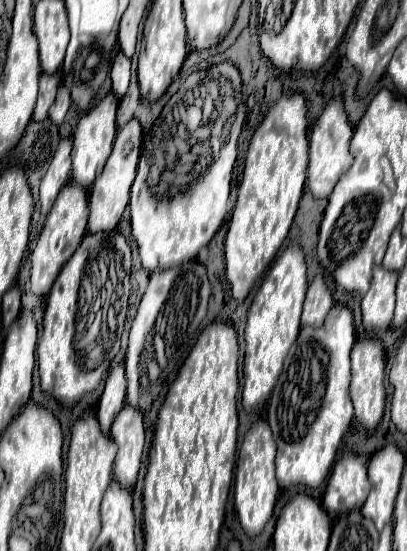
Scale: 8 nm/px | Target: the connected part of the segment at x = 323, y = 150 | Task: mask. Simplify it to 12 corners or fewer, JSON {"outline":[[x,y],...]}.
{"outline":[[332,100],[309,135],[308,190],[328,198],[350,166],[352,126]]}

